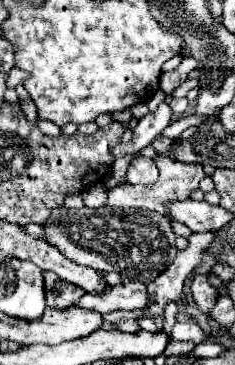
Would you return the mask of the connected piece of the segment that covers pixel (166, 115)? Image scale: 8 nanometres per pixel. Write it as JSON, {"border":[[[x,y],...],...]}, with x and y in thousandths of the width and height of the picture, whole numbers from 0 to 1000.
{"border":[[[689,279],[672,285],[672,296],[655,307],[630,307],[613,323],[587,329],[579,351],[570,351],[570,373],[562,373],[562,400],[485,400],[477,422],[485,433],[528,427],[528,422],[579,422],[596,416],[596,405],[621,405],[732,329],[732,296]]]}

